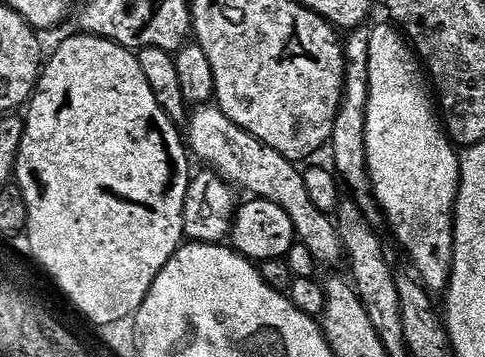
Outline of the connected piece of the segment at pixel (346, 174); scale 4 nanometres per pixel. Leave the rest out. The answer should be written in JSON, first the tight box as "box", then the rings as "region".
{"box":[332,34,372,199],"region":[[[360,34],[351,35],[350,37],[352,38],[350,42],[348,40],[346,44],[346,55],[347,55],[346,85],[344,87],[344,97],[342,100],[342,107],[338,109],[338,115],[336,116],[336,120],[334,121],[334,136],[332,139],[332,147],[334,146],[334,164],[332,164],[332,166],[333,166],[333,169],[336,171],[337,177],[341,179],[343,183],[345,183],[346,181],[347,184],[350,185],[351,188],[354,189],[355,192],[359,194],[359,196],[357,195],[359,199],[362,199],[362,198],[369,199],[371,197],[372,191],[370,189],[370,173],[368,173],[366,170],[366,145],[364,144],[364,128],[366,127],[366,105],[368,104],[368,52],[366,51],[367,37],[365,35],[361,35],[361,36],[356,36],[356,35],[360,35]]]}

